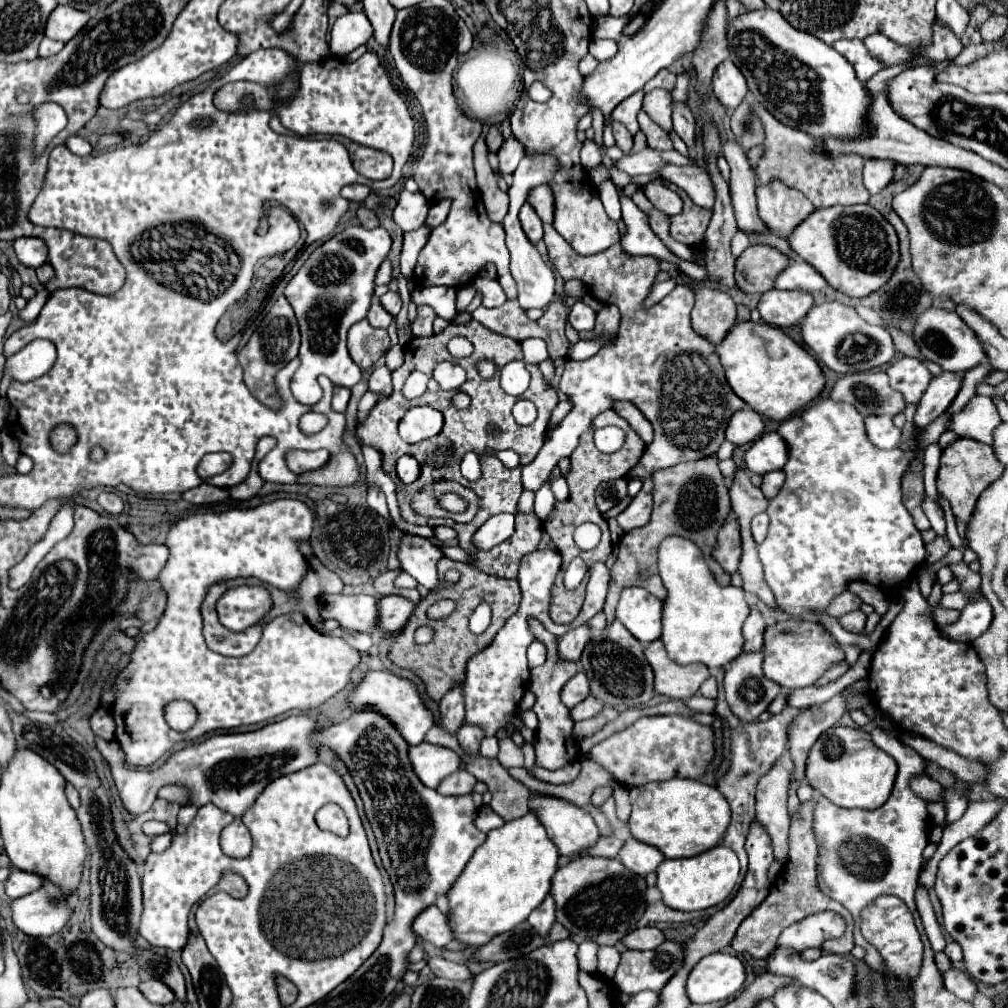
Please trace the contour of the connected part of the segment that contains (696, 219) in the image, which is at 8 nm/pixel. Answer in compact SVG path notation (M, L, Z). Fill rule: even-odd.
M663 181L663 185L667 185L673 191L677 191L681 195L681 199L685 201L685 207L679 215L671 217L671 237L675 241L681 241L685 245L701 245L703 243L703 235L707 229L707 223L711 221L711 209L703 209L703 207L695 207L695 203L691 203L691 197L673 183Z

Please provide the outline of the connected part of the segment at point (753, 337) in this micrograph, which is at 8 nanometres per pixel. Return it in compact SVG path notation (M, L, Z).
M743 321L731 327L731 335L717 345L727 381L753 411L773 421L783 421L811 403L825 387L825 377L817 361L781 329L767 323Z

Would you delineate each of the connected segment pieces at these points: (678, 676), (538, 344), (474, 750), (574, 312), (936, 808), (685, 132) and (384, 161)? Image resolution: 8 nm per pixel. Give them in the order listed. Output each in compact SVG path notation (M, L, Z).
M653 641L645 647L645 657L655 673L655 693L671 699L693 697L701 683L709 677L709 669L703 663L677 665L667 657L661 641Z
M539 337L533 339L525 339L523 343L523 361L525 363L541 363L545 359L549 359L549 351L547 351L547 343Z
M463 725L457 733L459 745L467 755L479 755L479 745L483 739L483 731L479 727L471 727L471 725Z
M577 301L577 303L571 307L569 323L571 323L573 329L577 329L577 331L593 329L593 325L595 325L595 311L593 311L589 305L585 305L583 301Z
M945 799L943 801L939 801L939 803L929 803L929 815L931 815L931 819L933 819L933 823L941 823L943 819L945 819Z
M673 103L673 129L685 141L687 147L695 147L695 143L697 143L695 117L693 117L691 109L685 107L683 103Z
M339 139L349 151L351 163L357 169L357 173L369 177L369 179L387 179L393 169L393 159L391 155L383 151L375 151L371 147L363 147L359 143L353 143L351 139Z

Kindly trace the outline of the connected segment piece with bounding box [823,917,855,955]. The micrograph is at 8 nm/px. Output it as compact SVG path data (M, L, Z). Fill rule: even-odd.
M845 917L845 923L847 923L847 929L841 937L837 939L829 939L827 943L823 943L823 949L829 951L829 953L837 953L837 955L847 955L851 953L853 949L853 919L851 917Z

